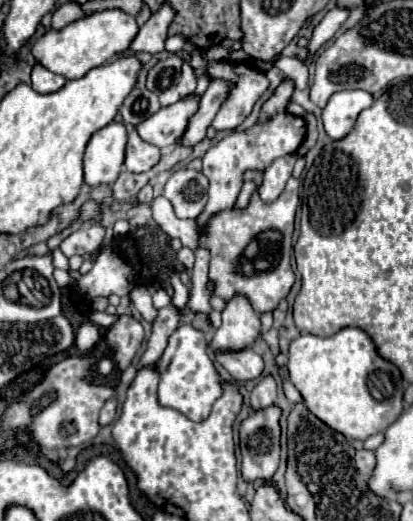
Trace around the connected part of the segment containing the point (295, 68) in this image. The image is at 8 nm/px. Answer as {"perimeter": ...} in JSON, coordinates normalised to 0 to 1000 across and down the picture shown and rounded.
{"perimeter":[[[676,109],[671,117],[666,117],[666,129],[676,125],[676,132],[690,140],[690,144],[700,144],[709,155],[714,155],[714,167],[719,171],[738,171],[743,163],[748,163],[748,148],[743,148],[743,129],[724,117],[724,113],[714,113],[714,109]]]}

